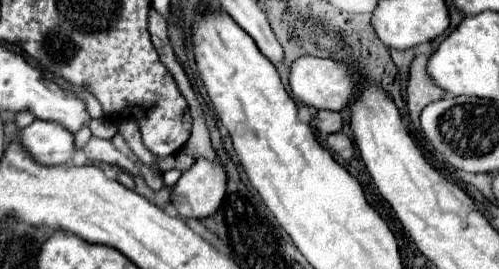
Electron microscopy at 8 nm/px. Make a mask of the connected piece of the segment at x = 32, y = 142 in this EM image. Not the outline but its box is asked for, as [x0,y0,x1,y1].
[19,119,75,165]

